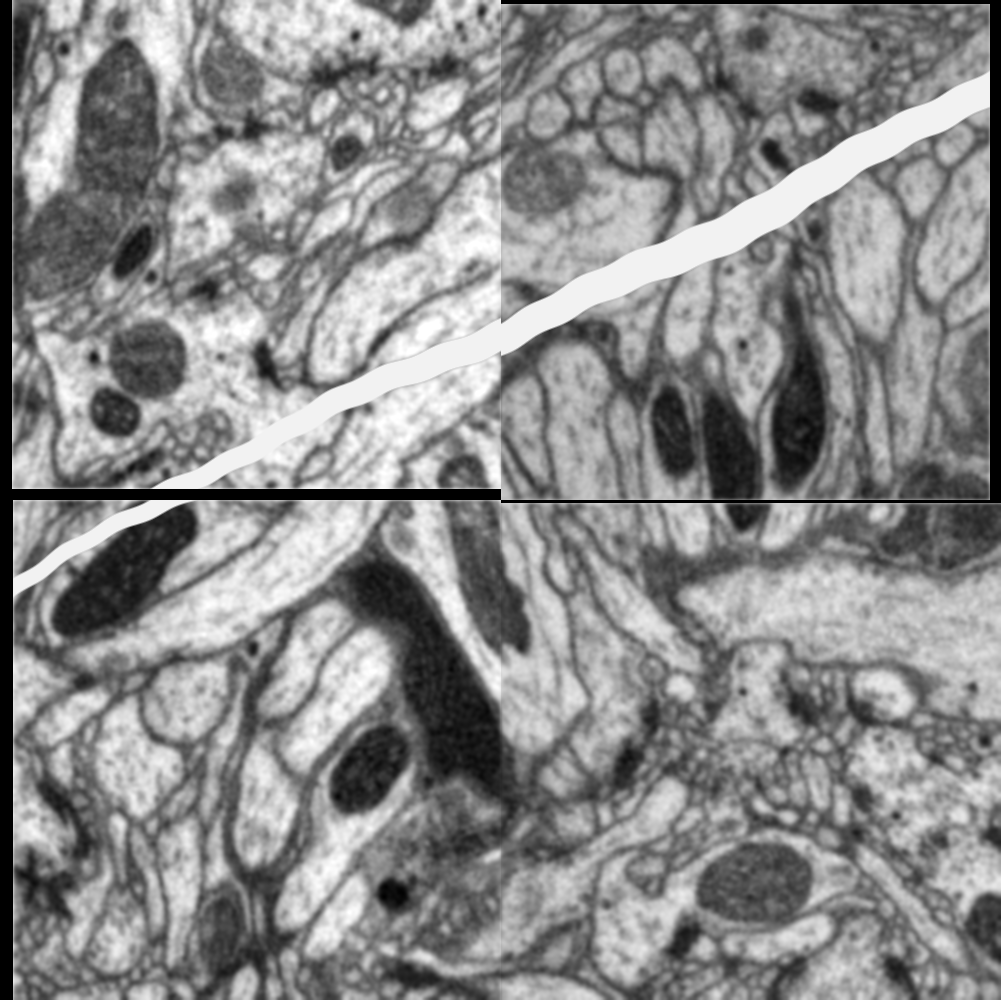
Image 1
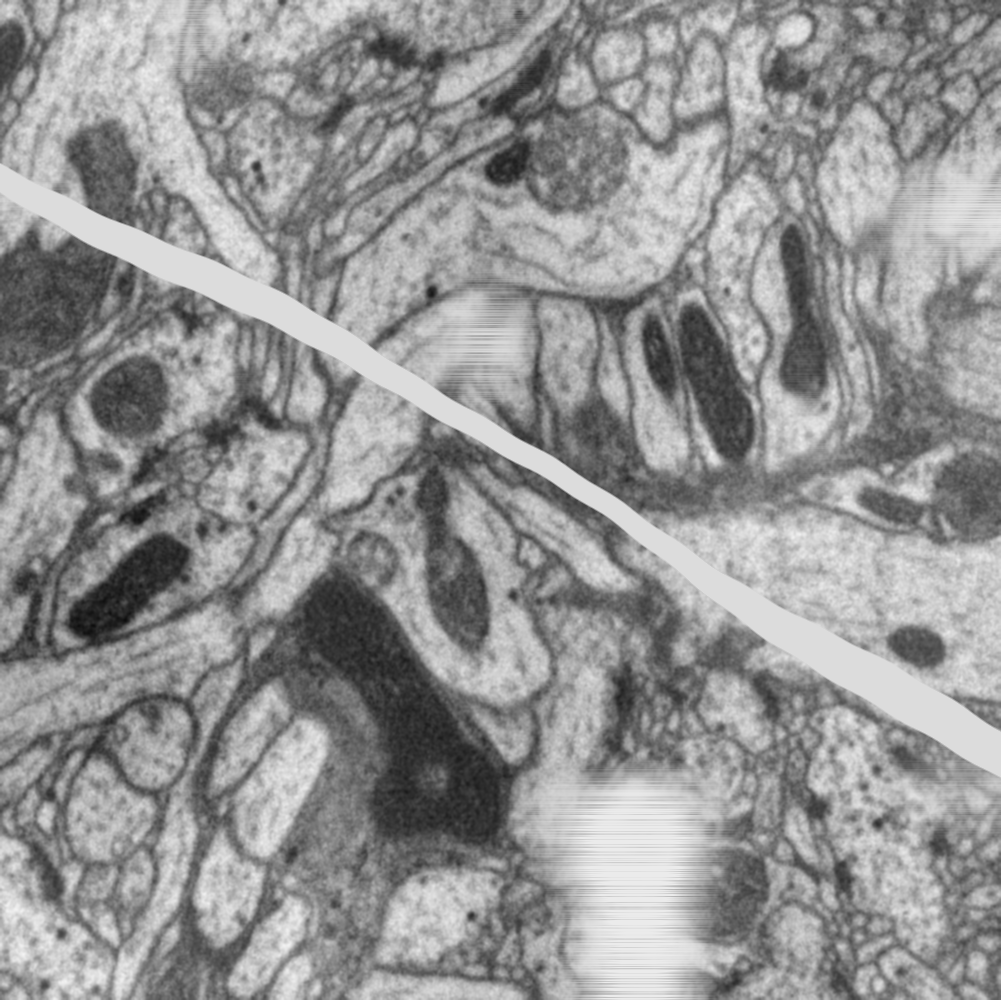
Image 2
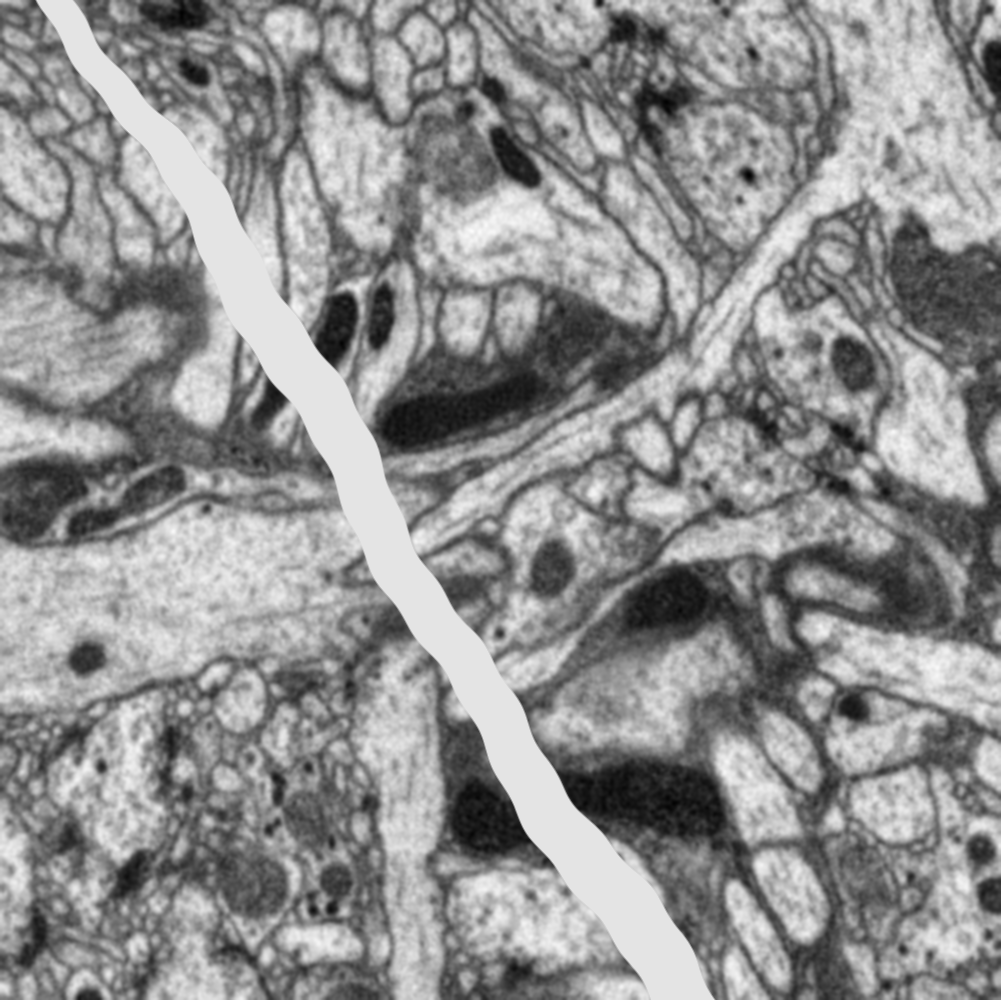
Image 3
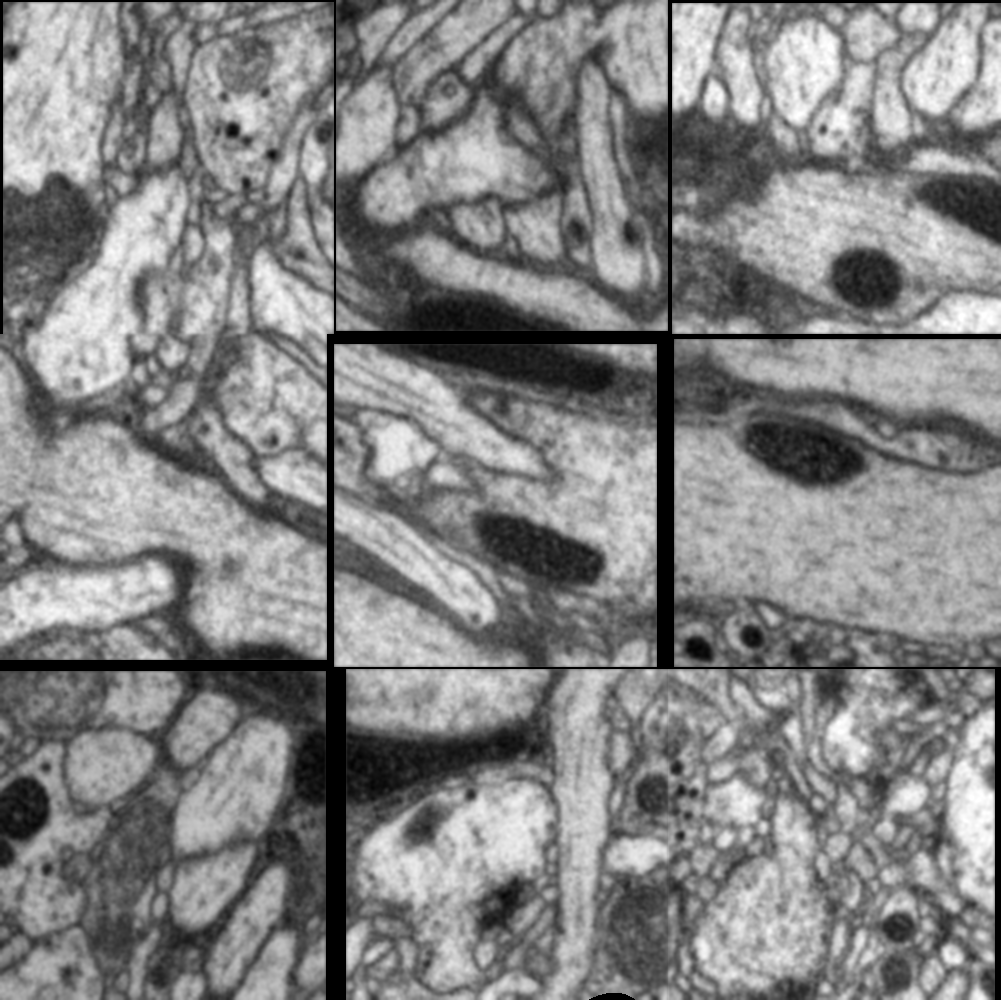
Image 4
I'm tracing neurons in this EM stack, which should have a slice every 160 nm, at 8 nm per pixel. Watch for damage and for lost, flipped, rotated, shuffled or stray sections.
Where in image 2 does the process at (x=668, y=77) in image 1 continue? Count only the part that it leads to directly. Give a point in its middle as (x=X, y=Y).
(x=719, y=17)

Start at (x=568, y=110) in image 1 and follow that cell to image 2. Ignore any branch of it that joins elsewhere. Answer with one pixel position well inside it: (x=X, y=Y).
(x=576, y=86)

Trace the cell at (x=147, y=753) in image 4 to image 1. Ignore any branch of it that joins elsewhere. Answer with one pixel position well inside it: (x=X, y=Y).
(x=134, y=771)

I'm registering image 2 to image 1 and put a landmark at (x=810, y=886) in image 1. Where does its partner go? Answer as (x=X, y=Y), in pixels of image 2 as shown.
(x=762, y=897)

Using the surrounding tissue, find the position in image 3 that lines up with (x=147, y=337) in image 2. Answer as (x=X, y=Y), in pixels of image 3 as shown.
(x=842, y=320)

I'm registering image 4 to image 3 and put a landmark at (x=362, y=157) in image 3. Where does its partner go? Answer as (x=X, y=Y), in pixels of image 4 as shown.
(x=648, y=95)

